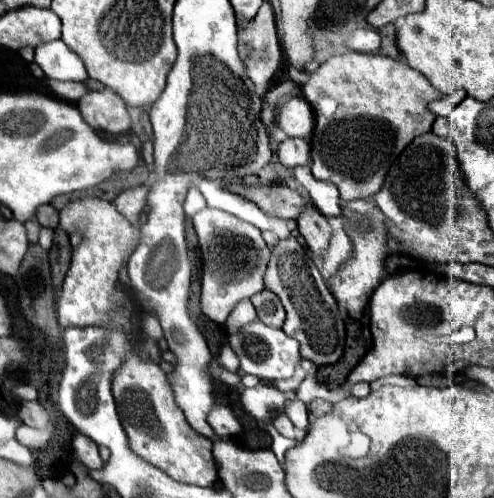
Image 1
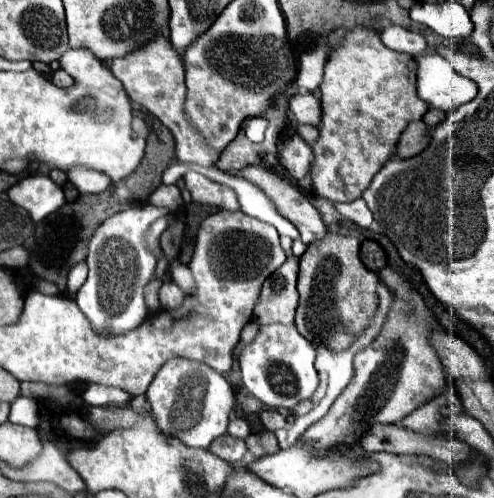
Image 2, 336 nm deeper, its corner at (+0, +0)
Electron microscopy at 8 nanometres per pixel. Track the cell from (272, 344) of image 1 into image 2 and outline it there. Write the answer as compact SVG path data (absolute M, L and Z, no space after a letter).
M294 324L260 326L256 338L248 342L238 356L242 368L242 384L266 406L270 408L282 406L292 410L300 400L310 398L312 392L318 388L314 356L316 356L314 346L308 344L304 336L300 336Z

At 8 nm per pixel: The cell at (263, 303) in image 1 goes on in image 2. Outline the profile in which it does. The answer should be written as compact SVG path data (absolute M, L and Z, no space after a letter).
M288 258L262 286L260 298L254 306L254 320L264 326L272 322L292 324L298 306L296 292L298 260Z

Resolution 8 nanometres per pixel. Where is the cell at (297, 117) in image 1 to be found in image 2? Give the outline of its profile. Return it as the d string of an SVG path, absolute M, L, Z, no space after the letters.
M304 92L304 94L294 94L290 98L290 112L294 114L294 118L298 120L298 124L310 124L310 126L318 126L320 118L322 118L322 106L320 106L320 98L312 92Z

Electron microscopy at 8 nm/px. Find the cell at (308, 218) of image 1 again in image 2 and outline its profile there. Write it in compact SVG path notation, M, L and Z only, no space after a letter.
M328 234L322 240L312 242L304 252L304 256L300 258L300 272L298 272L300 304L296 310L296 328L312 344L326 344L332 350L348 348L354 336L370 324L376 312L376 306L378 306L376 284L378 284L378 276L370 272L360 260L360 240L356 236Z

